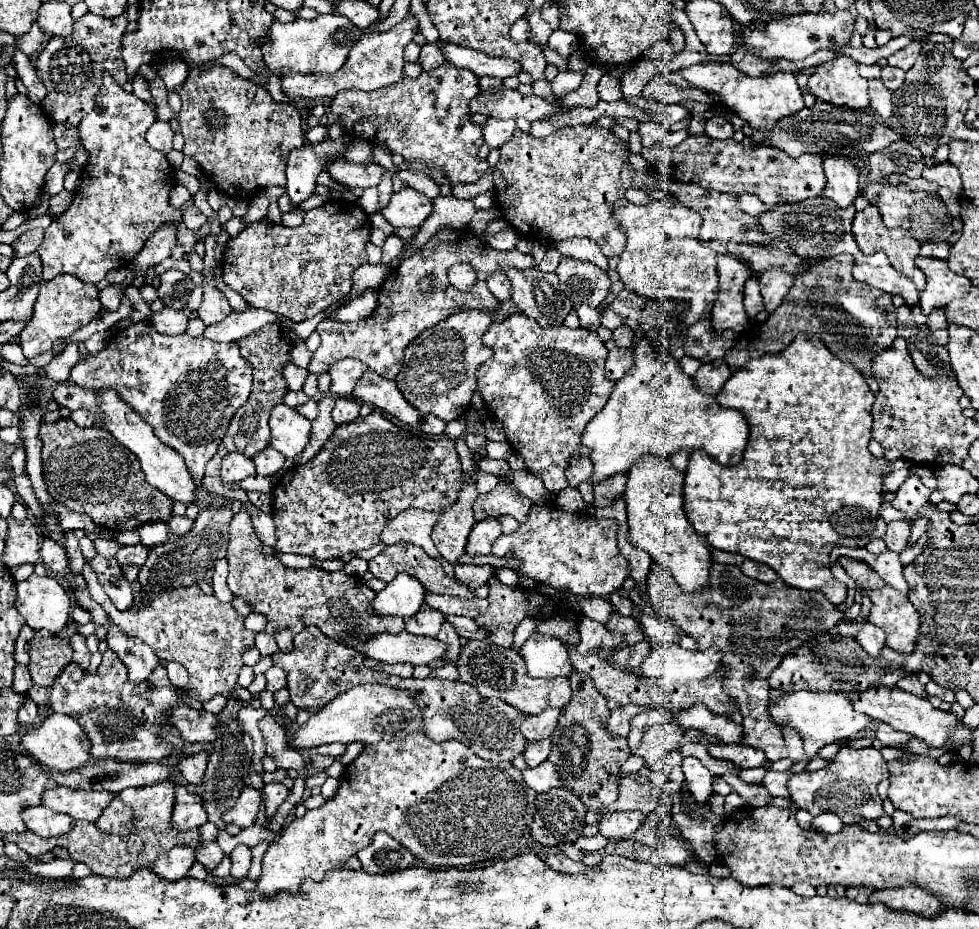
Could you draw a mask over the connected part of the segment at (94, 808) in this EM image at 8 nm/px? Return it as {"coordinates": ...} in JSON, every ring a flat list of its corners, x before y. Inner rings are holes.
{"coordinates":[[55,786,51,790,43,792,43,806,51,808,53,812,69,814,75,820,87,820,95,822,99,818,99,812,107,806,107,800,111,800,113,794,101,790,73,790,65,786]]}

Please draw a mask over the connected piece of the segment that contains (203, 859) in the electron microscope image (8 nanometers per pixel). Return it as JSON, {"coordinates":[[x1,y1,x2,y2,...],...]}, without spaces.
{"coordinates":[[205,822,203,828,199,828,199,834,201,834,201,844,197,846,197,862,205,866,207,872,213,872,221,860,223,860,223,850,217,846,215,842,215,836,217,836,217,826,211,824,211,822]]}

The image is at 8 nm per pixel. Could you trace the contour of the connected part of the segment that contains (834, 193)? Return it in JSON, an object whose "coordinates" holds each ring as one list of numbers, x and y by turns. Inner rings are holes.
{"coordinates":[[833,156,823,162,827,188,823,190,825,198,831,198,837,206,847,208,859,196,859,170,843,156]]}

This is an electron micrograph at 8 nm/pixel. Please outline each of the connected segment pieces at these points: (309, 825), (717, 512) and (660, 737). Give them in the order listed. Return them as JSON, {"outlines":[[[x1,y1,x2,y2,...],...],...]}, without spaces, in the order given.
{"outlines":[[[413,732,409,734,407,738,403,740,397,740,397,742,379,742,375,746,367,744,363,746,363,750,359,752,359,756,345,768,343,776,341,776,341,784,339,784,339,790,337,794,327,800,323,806,315,808,313,812,307,812,303,818,297,818,297,820,291,820,287,824,287,828,283,828,283,834,279,840,275,840,267,852,263,854,263,872,261,872,261,878,255,880,255,888,253,892,265,896,265,898,271,898,275,894,281,894,281,892,287,892,287,894,297,894,303,880,305,878,313,878,313,880,321,880,325,872,329,870,335,870,335,868,343,868,345,862,355,856,359,850,363,850,371,840,373,840,373,834,375,832,387,832,389,836,393,836,397,842,401,842,405,848,409,848,409,852,419,858,425,866,429,868,439,868,439,870,447,870,447,868,479,868,483,864,491,864,491,862,497,862,497,860,507,860,507,858,515,858,517,854,521,854,527,844,529,844,529,838,531,838,531,824,533,824,533,818,535,818,535,798,537,798,537,792,531,790,525,782,523,782,523,776,521,776,521,770,517,770,511,762,487,762,487,760,481,760,479,756,475,756,471,752,471,748,467,748,465,744,461,742,433,742,433,740,427,740,423,734,419,732]],[[803,334,797,336,789,348,785,348,779,354,765,354,761,358,753,358,749,360,745,366,741,366,729,380,727,384,721,388,721,392,717,394,717,400,721,406,725,408,737,408,743,410,743,414,749,420,751,426,751,434,749,434,749,444,743,452,743,460,737,466,721,466,714,461,709,455,702,450,694,451,689,459,687,469,685,470,685,486,683,486,683,498,685,498,685,514,689,518,689,522,693,524,695,532,699,536,703,536,711,548,717,550,725,550,725,552,735,552,741,554,749,560,767,564,769,568,773,568,785,584,801,588,801,590,817,590,823,592,827,596,827,600,831,600,831,604,839,606,845,602,847,598,847,586,843,582,839,582,833,574,831,568,827,564,829,554,835,546,853,546,853,548,863,548,867,542,871,542,873,538,883,538,885,536,885,522,883,518,875,518,879,516,879,506,881,506,881,478,885,472,889,470,899,470,899,468,907,468,909,464,901,458,897,460,891,468,887,460,877,460,871,452,869,452,869,440,871,440,871,426,873,426,873,416,871,416,871,406,875,402,875,394,869,390,863,374,851,364,851,362,843,362,837,356,833,356,827,346,823,344,823,340,807,340]],[[659,724,647,728,639,748,633,752,635,756,641,756,645,760,645,766,651,768,659,758,667,756,673,750,679,750,679,738,683,736,683,730,677,724]]]}

